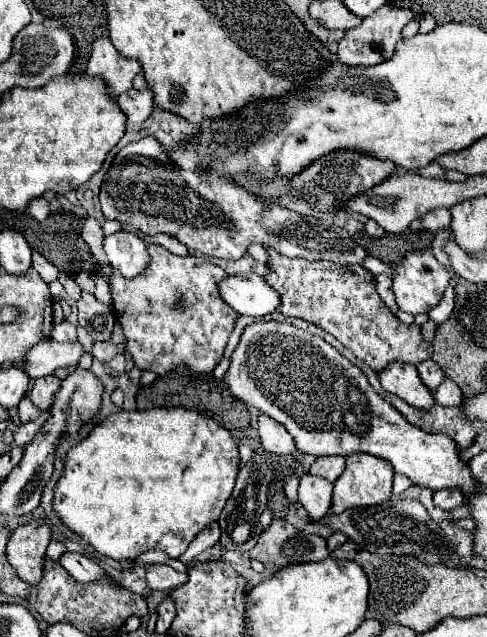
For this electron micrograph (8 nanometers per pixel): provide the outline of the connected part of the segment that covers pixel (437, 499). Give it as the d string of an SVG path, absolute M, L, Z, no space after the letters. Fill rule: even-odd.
M442 489L434 493L434 503L444 509L444 511L452 511L456 507L460 507L464 503L464 493L460 489Z

